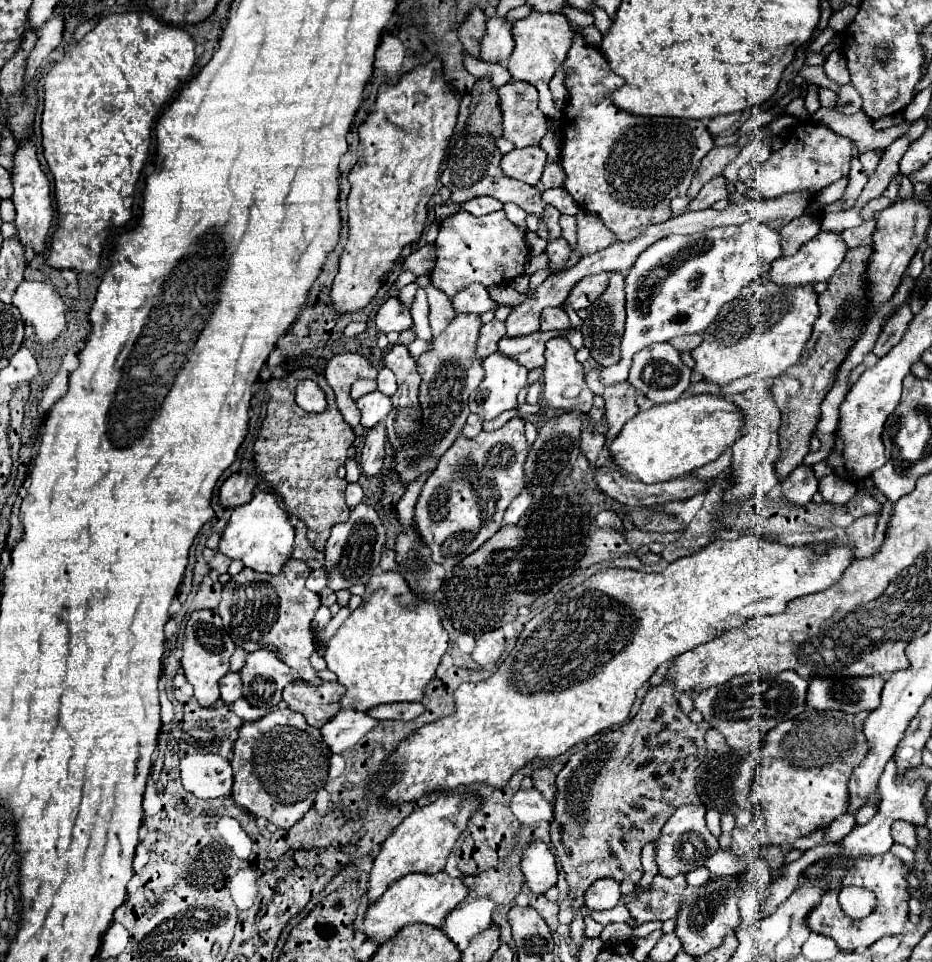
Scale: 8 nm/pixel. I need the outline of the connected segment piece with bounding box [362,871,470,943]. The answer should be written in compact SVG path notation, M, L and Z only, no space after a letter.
M438 871L432 875L410 873L402 879L398 879L396 883L392 883L388 887L388 891L374 905L370 905L370 909L364 915L362 929L370 939L374 939L378 943L388 941L402 927L406 927L410 923L426 923L426 925L442 929L446 915L468 897L468 891L470 889L464 883L464 875L450 877L446 871Z

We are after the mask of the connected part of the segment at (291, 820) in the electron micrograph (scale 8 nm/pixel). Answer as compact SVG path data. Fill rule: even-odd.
M276 709L258 721L244 721L238 729L238 741L234 743L234 757L230 761L234 769L232 801L248 809L254 817L264 817L276 827L288 829L304 817L304 813L314 803L316 791L326 783L328 759L330 749L324 743L320 729L308 725L300 713L294 713L290 709Z

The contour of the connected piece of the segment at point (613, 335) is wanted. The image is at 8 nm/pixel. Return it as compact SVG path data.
M610 271L610 281L606 287L606 293L602 293L602 297L598 297L598 301L594 301L586 311L586 319L582 323L582 333L584 333L584 347L590 349L590 355L594 357L594 361L598 361L602 367L610 367L614 363L620 361L620 339L624 333L624 275L618 271Z

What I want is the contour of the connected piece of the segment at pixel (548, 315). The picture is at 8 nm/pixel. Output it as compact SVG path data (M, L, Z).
M548 307L542 311L542 321L540 321L542 331L556 331L556 329L568 329L570 319L562 307Z

